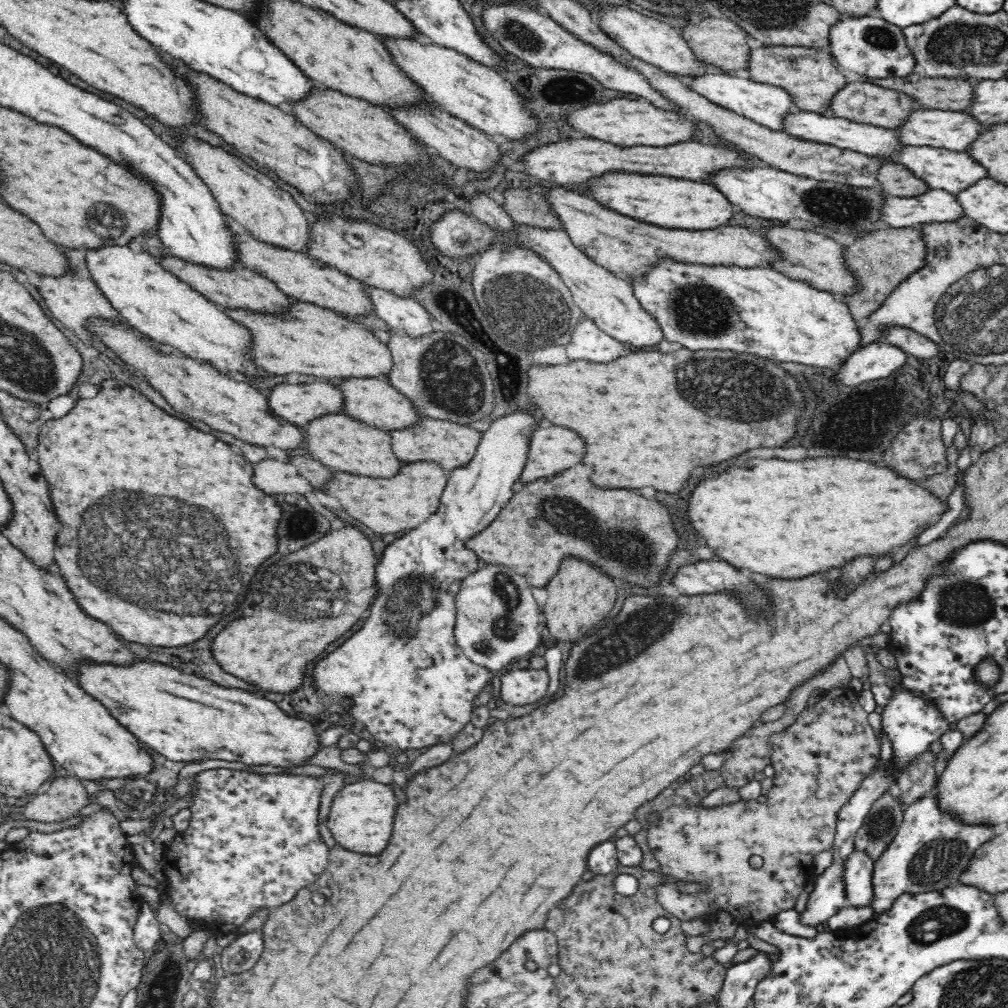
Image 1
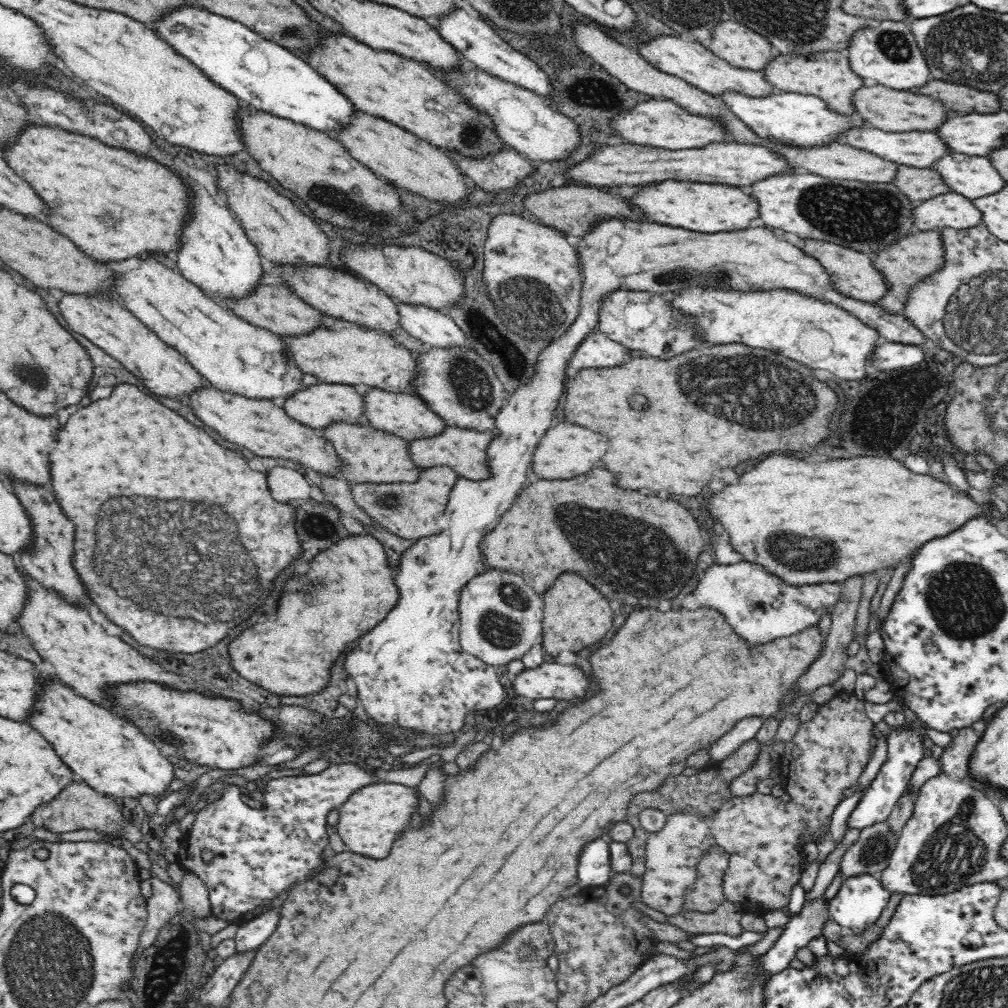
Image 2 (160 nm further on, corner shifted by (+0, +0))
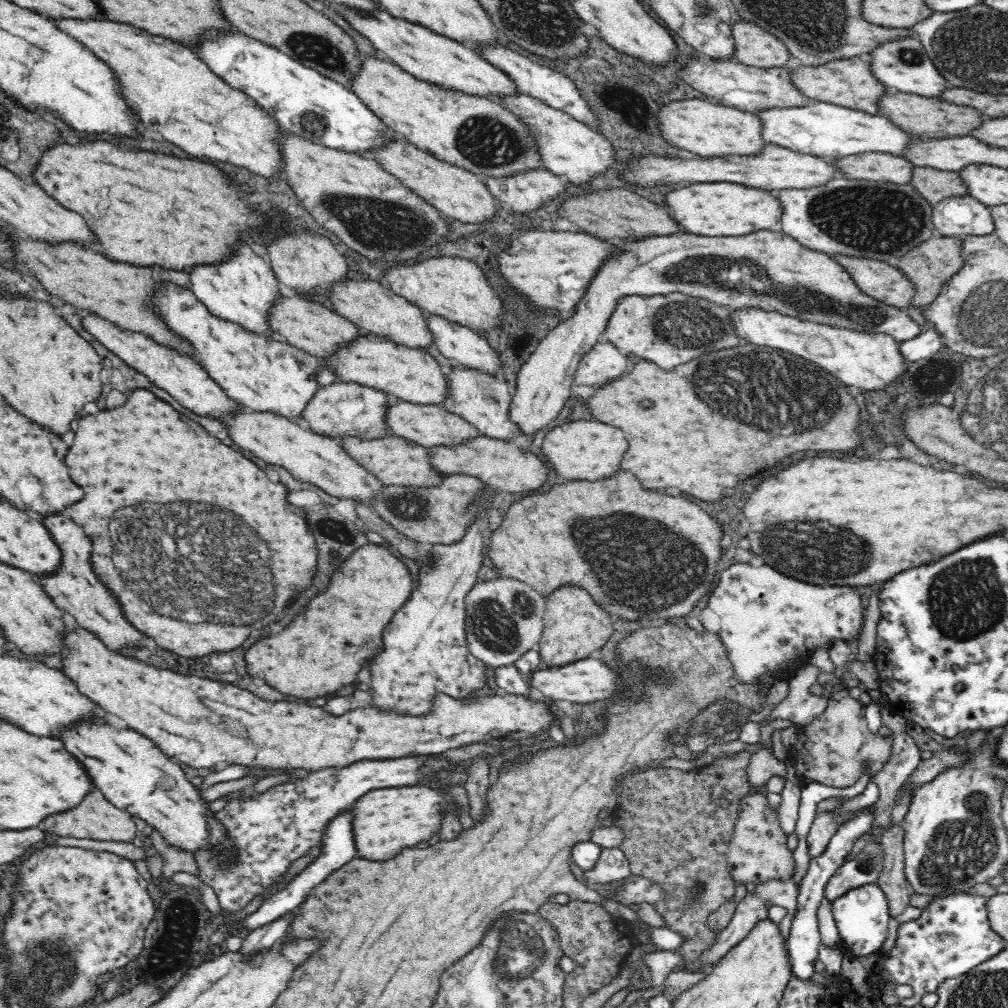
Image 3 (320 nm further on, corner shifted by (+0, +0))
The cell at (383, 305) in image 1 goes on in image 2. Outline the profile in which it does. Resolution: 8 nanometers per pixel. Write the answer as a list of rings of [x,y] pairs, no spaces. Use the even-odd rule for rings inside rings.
[[[397,304],[398,312],[400,313],[401,327],[414,338],[421,340],[426,347],[436,347],[440,349],[447,349],[448,347],[460,347],[466,346],[466,336],[462,329],[454,323],[454,320],[444,313],[442,310],[436,310],[424,305]]]

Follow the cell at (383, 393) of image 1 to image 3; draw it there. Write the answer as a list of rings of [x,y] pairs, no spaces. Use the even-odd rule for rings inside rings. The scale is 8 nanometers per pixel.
[[[396,398],[390,403],[392,405],[387,410],[387,425],[393,434],[428,449],[435,446],[461,445],[472,439],[482,437],[481,432],[465,418],[448,412],[442,406],[412,404]]]

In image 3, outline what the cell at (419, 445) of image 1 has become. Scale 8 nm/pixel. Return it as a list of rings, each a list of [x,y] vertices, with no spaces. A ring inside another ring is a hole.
[[[478,437],[467,443],[454,446],[435,446],[430,448],[430,463],[434,470],[444,476],[450,474],[464,474],[479,478],[488,488],[504,493],[531,494],[546,485],[550,478],[550,468],[542,456],[532,451],[516,447],[511,441],[490,437]]]

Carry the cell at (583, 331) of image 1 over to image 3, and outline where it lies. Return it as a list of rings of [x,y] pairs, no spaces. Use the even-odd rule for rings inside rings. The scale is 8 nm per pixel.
[[[596,344],[581,359],[575,372],[574,384],[577,386],[604,386],[626,370],[629,372],[633,360],[630,355],[618,352],[614,344]]]

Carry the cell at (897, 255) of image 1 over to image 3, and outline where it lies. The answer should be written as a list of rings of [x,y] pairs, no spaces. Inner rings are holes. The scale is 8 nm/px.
[[[936,235],[926,242],[922,242],[920,246],[909,250],[904,258],[894,262],[894,266],[899,268],[916,287],[917,291],[912,301],[913,306],[928,306],[939,297],[939,292],[943,289],[944,283],[966,263],[962,257],[962,249],[962,238]]]

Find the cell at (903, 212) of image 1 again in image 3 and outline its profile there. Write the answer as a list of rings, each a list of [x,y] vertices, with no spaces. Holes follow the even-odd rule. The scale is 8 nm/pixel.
[[[973,196],[948,197],[933,204],[933,226],[942,237],[984,236],[995,232],[989,206]]]

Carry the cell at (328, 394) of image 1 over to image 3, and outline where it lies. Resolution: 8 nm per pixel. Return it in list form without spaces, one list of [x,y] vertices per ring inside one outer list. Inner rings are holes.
[[[336,382],[320,387],[303,410],[303,425],[326,437],[379,439],[396,436],[387,425],[387,410],[393,400],[388,393],[354,382]]]

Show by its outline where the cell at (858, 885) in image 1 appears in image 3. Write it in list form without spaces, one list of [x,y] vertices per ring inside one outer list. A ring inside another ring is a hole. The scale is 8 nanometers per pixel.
[[[868,883],[840,895],[831,904],[831,912],[838,927],[845,955],[857,959],[859,956],[868,957],[873,953],[879,953],[888,937],[887,924],[890,915],[886,895],[877,883]]]

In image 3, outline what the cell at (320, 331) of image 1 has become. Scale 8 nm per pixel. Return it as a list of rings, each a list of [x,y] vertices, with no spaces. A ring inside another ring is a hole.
[[[372,333],[364,334],[351,342],[349,347],[342,347],[331,359],[320,360],[322,366],[332,366],[337,376],[344,382],[354,382],[370,388],[382,390],[398,399],[412,404],[443,406],[448,398],[451,388],[447,376],[444,375],[440,363],[426,350],[413,349],[404,345],[396,344],[388,337],[382,337]]]

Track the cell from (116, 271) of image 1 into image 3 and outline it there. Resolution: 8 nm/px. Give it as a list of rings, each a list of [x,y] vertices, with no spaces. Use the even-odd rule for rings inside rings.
[[[161,283],[153,298],[165,324],[192,345],[197,360],[233,400],[256,412],[274,413],[303,424],[303,410],[322,387],[316,380],[322,368],[320,359],[276,337],[266,339],[244,327],[210,314],[191,289]]]

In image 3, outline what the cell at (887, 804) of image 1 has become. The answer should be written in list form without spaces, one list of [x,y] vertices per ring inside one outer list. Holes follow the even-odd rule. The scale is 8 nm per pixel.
[[[880,842],[868,843],[864,850],[853,856],[853,859],[844,862],[842,866],[830,878],[824,890],[824,898],[832,904],[840,895],[846,894],[849,890],[859,886],[867,885],[868,883],[876,883],[880,872],[882,872],[882,847]]]

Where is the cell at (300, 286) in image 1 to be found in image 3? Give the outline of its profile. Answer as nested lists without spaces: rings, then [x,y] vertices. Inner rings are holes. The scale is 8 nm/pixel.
[[[348,279],[347,281],[336,283],[329,290],[327,298],[322,301],[331,310],[347,318],[367,334],[372,333],[388,337],[396,344],[413,349],[426,350],[435,342],[435,336],[428,328],[427,313],[419,306],[406,300],[406,298],[398,296],[384,283],[378,283],[373,280]]]

